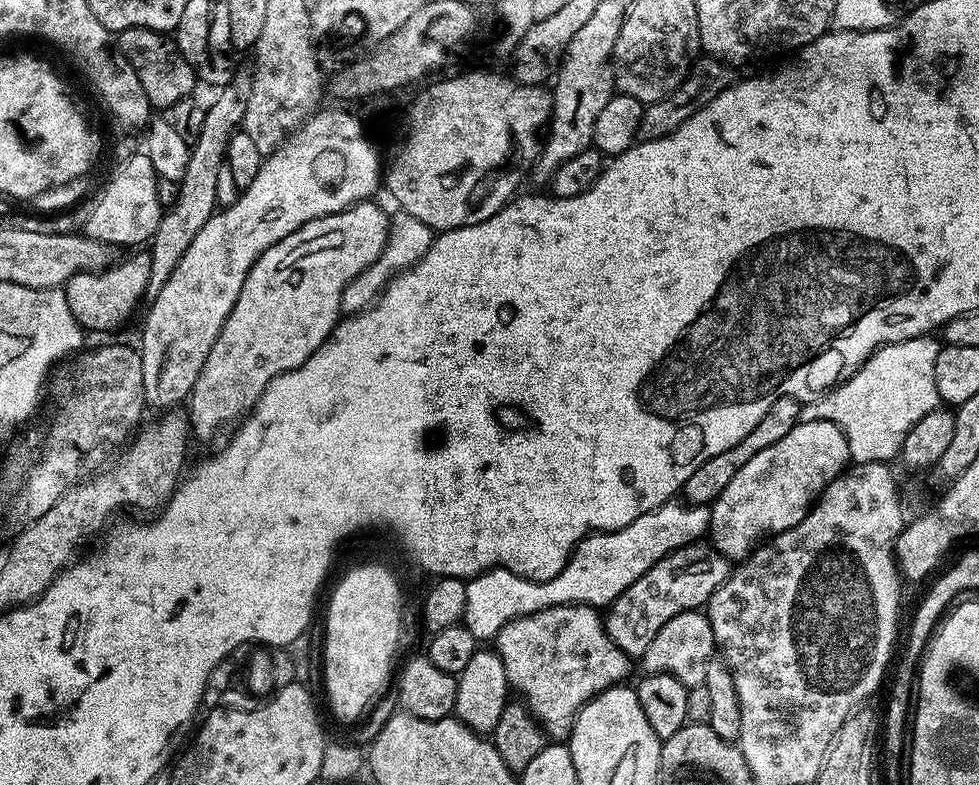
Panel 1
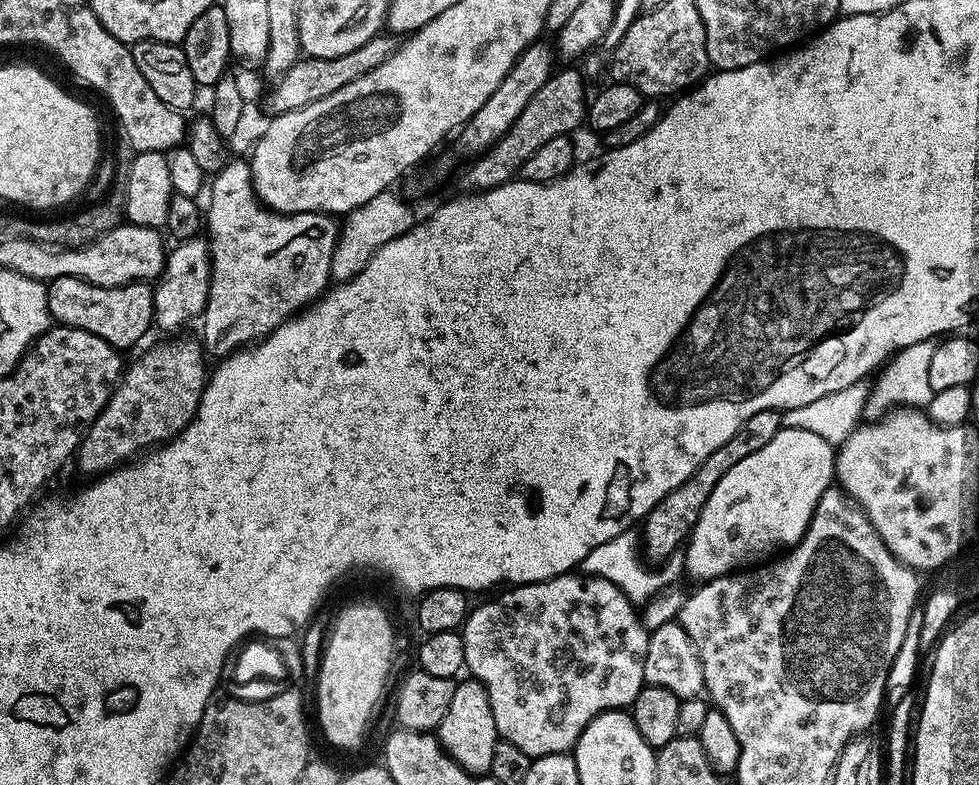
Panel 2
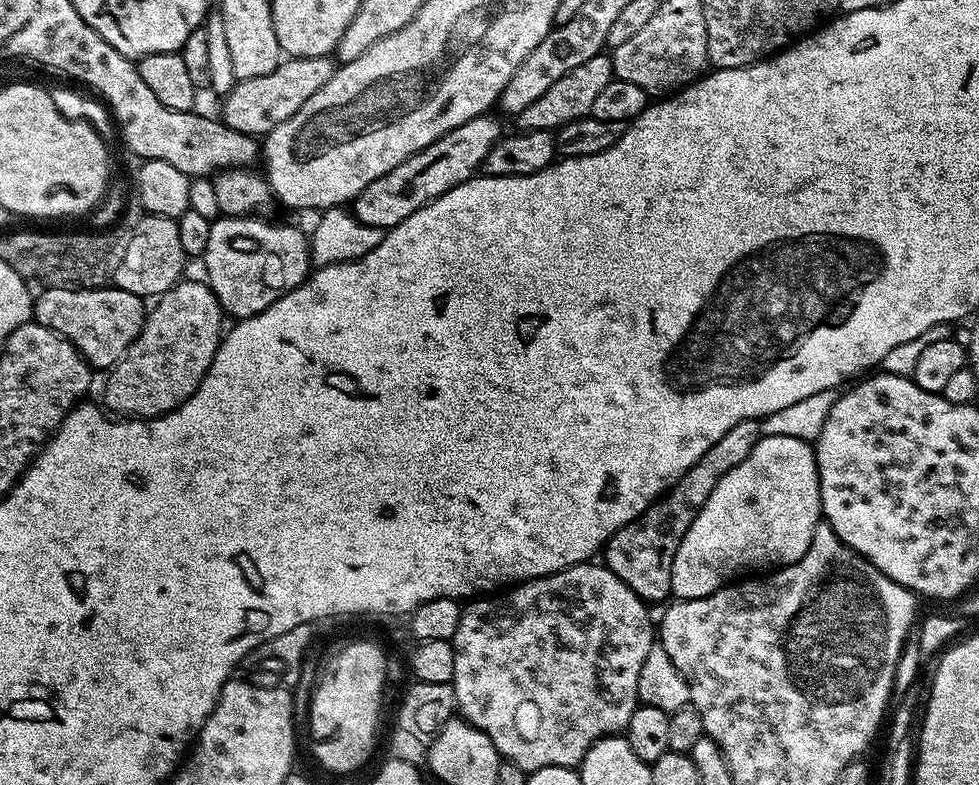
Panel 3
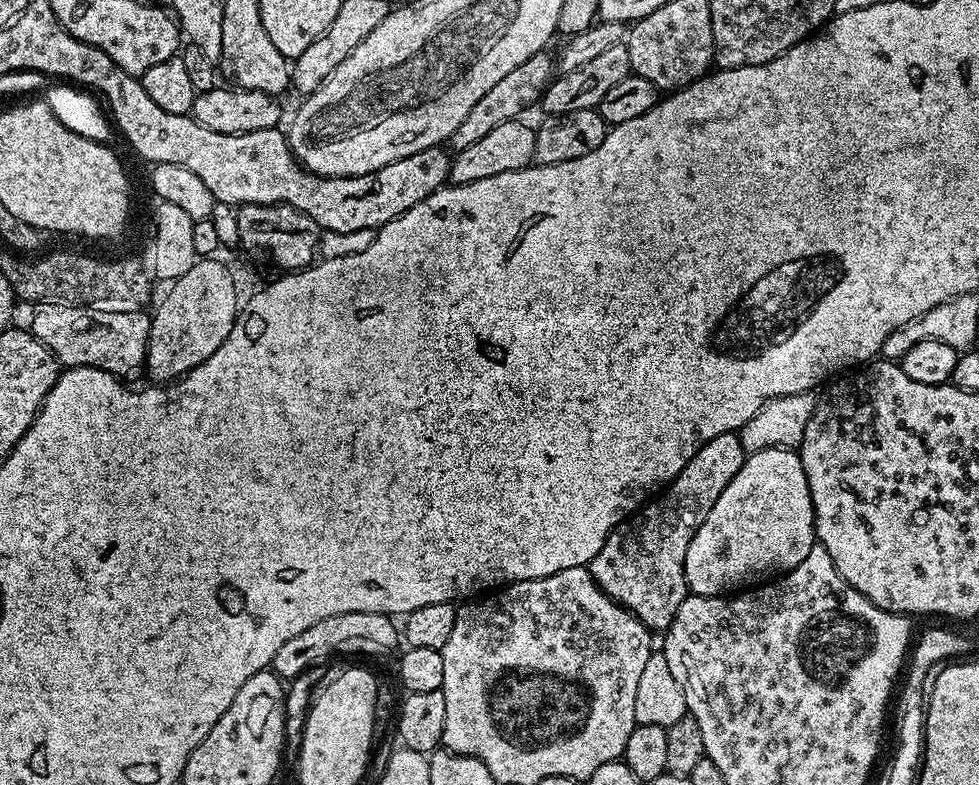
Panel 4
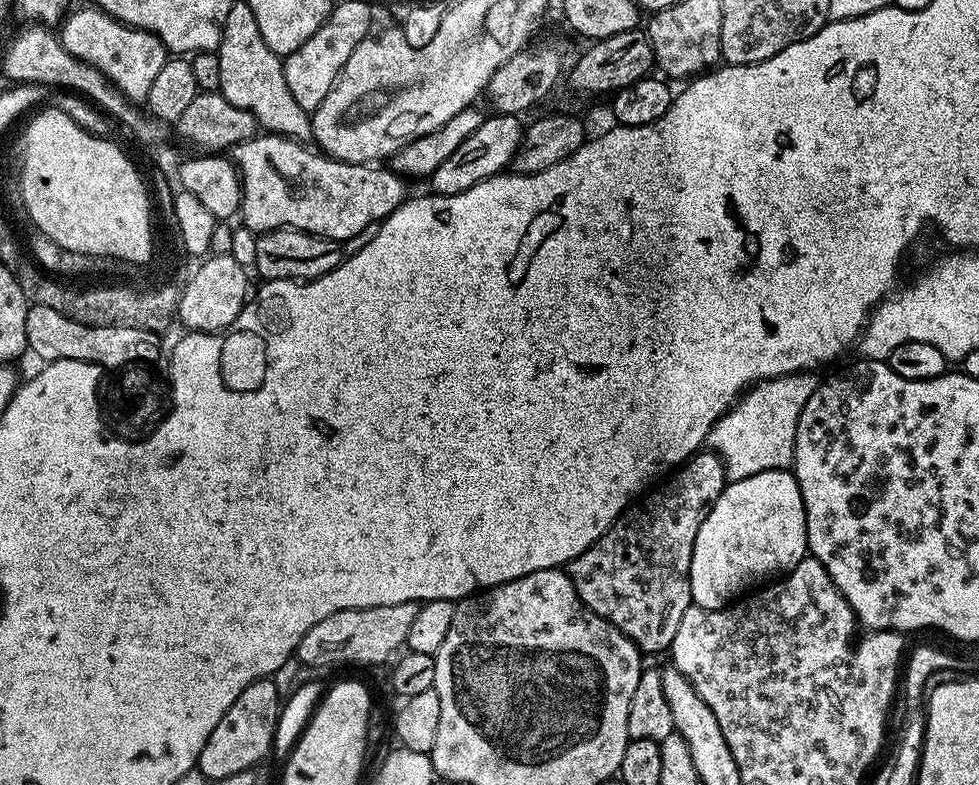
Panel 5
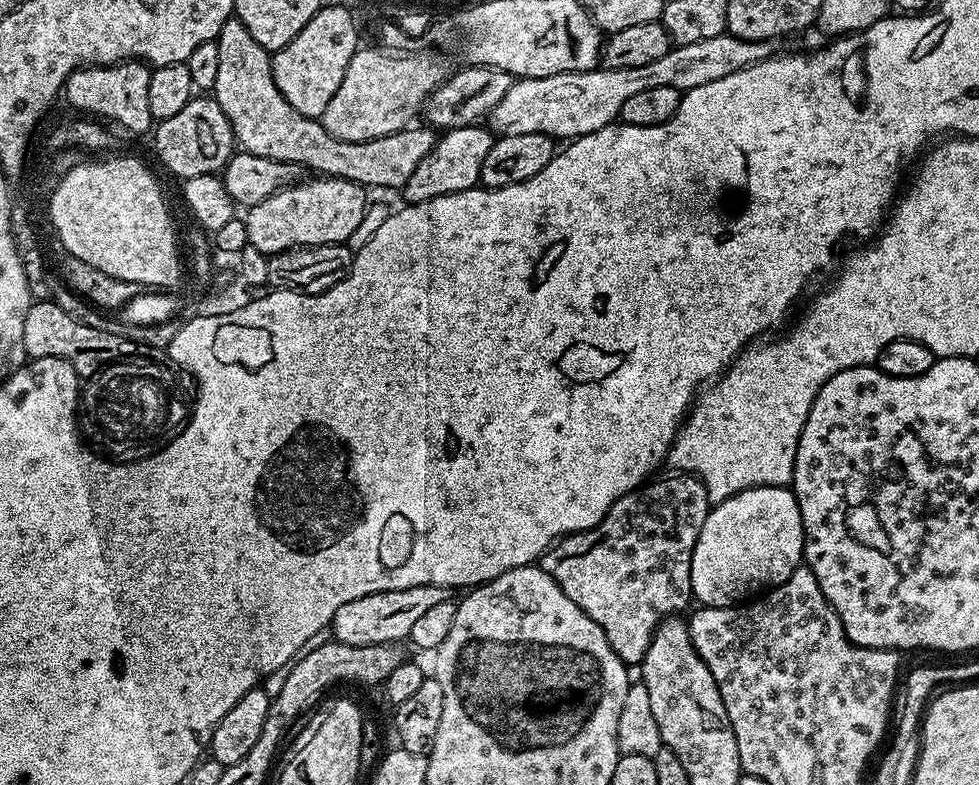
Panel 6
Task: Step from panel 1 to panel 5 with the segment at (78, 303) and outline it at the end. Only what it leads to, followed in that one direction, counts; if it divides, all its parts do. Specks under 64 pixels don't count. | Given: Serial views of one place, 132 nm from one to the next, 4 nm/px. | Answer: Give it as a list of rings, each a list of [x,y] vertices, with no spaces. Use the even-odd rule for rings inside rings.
[[[41,304],[31,305],[28,309],[26,314],[26,338],[28,339],[27,351],[29,353],[33,352],[36,356],[41,356],[41,361],[44,362],[77,360],[90,365],[97,364],[109,370],[120,370],[125,366],[136,366],[141,362],[156,362],[161,359],[161,337],[155,332],[134,330],[131,326],[86,326],[74,318],[66,318],[66,314],[58,314],[58,310],[50,310],[50,306],[42,306]]]

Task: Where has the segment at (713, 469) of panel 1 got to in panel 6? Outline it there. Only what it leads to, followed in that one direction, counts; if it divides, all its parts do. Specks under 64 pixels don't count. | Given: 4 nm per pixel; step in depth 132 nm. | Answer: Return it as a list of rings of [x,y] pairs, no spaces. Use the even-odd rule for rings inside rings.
[[[672,474],[669,480],[660,480],[657,484],[652,483],[645,483],[635,494],[618,498],[618,502],[614,502],[614,506],[604,515],[602,522],[598,522],[592,528],[586,529],[585,532],[572,532],[570,535],[557,540],[538,561],[539,567],[548,572],[554,582],[562,588],[562,594],[566,594],[566,598],[570,598],[570,602],[574,602],[574,606],[578,606],[589,618],[594,622],[598,622],[598,626],[602,626],[602,634],[608,639],[614,654],[618,656],[622,663],[629,666],[638,666],[644,661],[644,655],[652,641],[652,635],[656,633],[656,628],[660,623],[669,619],[673,614],[680,614],[680,611],[688,603],[693,603],[690,566],[692,565],[694,546],[698,542],[698,534],[702,534],[702,522],[706,522],[710,507],[706,486],[696,476]]]

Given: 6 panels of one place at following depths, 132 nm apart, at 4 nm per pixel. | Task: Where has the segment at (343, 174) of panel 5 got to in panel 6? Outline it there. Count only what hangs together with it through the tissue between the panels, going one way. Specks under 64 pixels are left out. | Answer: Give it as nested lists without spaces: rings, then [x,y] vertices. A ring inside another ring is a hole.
[[[333,176],[308,179],[312,180],[301,179],[258,202],[258,206],[247,209],[243,221],[251,247],[269,257],[292,248],[348,243],[350,234],[357,229],[367,212],[369,193],[359,184]]]

